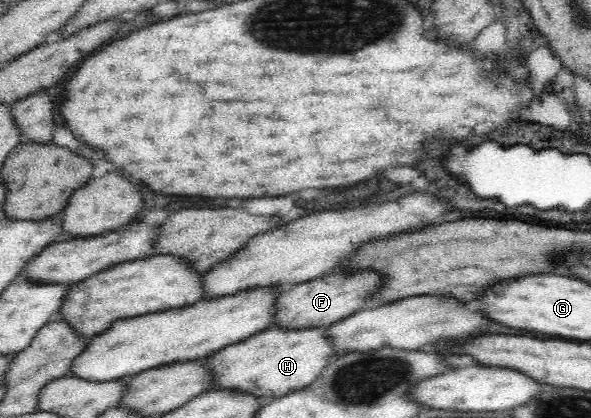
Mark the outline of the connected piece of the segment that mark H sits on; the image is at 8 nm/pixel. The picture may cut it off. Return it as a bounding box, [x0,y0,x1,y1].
[209,326,337,400]

